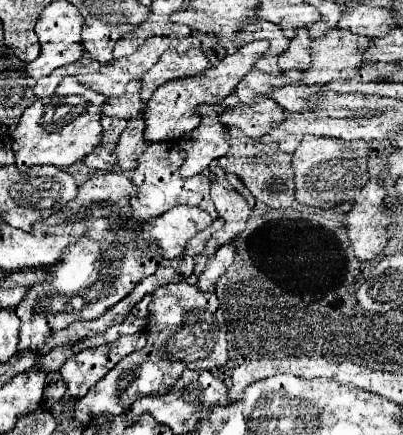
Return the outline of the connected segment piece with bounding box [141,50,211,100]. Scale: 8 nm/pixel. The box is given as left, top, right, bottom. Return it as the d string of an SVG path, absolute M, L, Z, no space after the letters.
M167 50L161 60L143 74L143 90L141 98L149 100L151 94L163 86L163 82L171 82L175 78L189 78L189 76L199 76L203 70L207 70L211 64L203 50L189 50L185 54L173 54Z

